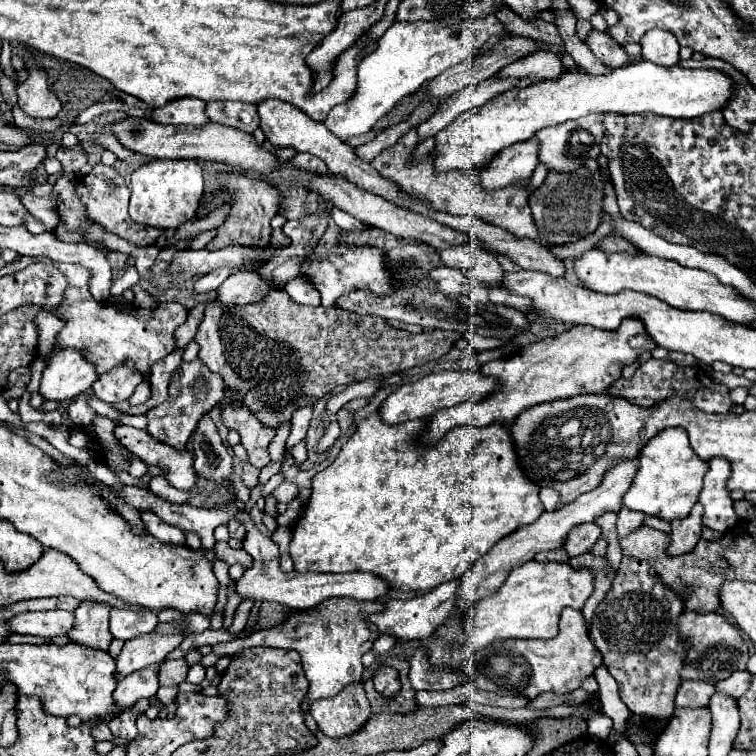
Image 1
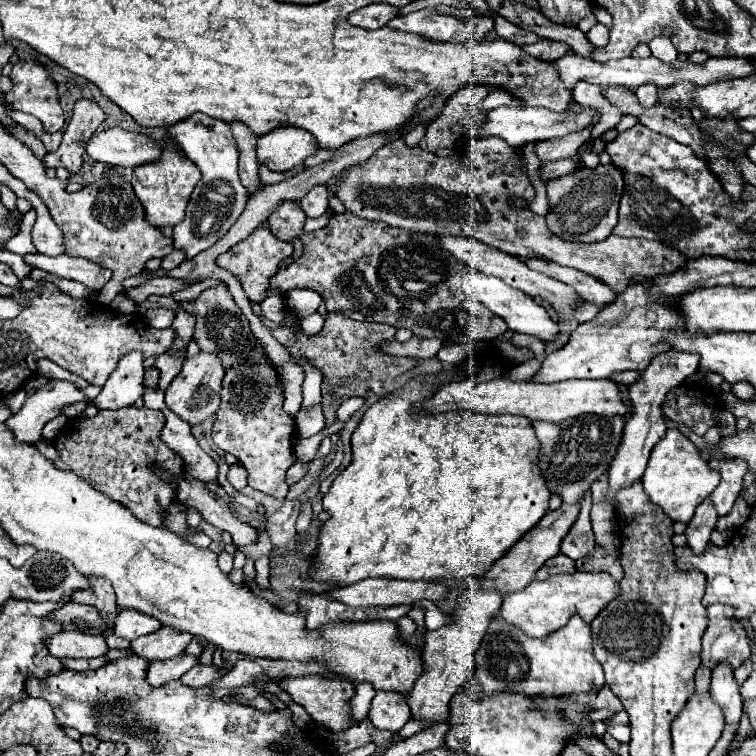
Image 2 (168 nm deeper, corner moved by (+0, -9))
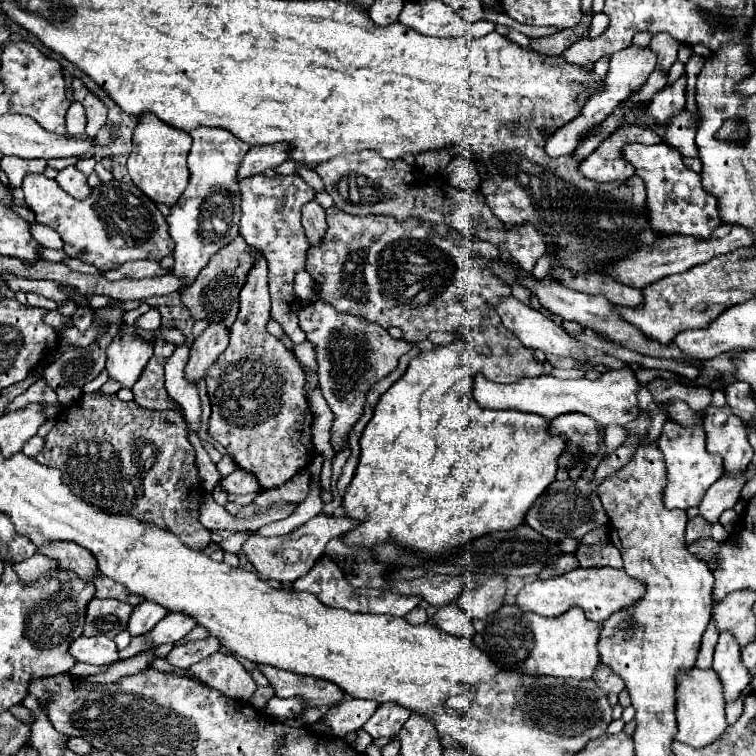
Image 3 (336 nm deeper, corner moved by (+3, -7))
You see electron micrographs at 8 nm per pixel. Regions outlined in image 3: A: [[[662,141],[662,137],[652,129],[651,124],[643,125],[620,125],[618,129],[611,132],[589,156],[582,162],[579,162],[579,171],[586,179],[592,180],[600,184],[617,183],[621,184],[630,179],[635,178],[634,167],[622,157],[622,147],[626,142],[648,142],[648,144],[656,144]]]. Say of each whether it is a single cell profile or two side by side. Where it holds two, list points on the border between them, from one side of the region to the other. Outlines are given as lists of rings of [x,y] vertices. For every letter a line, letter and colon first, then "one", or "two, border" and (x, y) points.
A: one

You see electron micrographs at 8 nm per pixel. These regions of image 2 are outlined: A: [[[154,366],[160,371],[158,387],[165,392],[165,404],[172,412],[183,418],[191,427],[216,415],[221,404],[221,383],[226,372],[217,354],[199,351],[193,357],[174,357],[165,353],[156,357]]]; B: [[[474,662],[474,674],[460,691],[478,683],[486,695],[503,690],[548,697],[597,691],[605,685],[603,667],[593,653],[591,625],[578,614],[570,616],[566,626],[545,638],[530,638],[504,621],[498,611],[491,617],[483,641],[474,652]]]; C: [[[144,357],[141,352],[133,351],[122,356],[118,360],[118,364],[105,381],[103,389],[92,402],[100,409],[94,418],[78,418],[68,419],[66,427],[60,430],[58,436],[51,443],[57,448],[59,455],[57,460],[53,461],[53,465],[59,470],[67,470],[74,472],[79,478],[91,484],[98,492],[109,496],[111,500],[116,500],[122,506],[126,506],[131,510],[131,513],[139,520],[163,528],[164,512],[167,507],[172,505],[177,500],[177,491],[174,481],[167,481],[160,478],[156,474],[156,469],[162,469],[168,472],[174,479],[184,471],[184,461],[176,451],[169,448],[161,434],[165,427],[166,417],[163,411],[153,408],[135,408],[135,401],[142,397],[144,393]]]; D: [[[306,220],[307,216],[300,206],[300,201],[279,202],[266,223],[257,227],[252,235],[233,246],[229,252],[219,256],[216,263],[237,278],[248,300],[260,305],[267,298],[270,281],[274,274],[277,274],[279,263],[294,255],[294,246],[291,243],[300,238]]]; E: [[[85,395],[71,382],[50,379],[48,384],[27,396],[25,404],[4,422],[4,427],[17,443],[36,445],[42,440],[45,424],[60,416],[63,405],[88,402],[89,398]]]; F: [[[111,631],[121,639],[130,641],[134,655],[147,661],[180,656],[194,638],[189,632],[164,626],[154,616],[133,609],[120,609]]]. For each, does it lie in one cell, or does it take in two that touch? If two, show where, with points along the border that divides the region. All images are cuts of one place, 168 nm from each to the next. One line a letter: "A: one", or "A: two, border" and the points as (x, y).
A: two, border (186, 357), (175, 375), (165, 392)
B: one
C: two, border (132, 405), (126, 405), (119, 409), (100, 409)
D: two, border (266, 223), (265, 225), (279, 239), (291, 242)
E: one
F: two, border (162, 625), (146, 634), (130, 641)

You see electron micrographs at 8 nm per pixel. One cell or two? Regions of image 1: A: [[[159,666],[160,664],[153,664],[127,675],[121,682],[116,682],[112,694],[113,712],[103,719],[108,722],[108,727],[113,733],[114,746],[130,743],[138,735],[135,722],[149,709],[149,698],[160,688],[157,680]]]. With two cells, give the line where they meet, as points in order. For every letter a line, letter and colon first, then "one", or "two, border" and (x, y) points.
A: two, border (148, 699), (139, 698), (107, 721)

